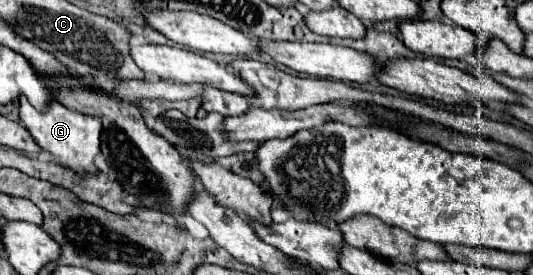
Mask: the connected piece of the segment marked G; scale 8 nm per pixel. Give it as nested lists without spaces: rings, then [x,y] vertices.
[[[20,97],[20,123],[30,131],[34,141],[44,149],[50,151],[60,165],[74,169],[76,173],[96,173],[94,157],[100,151],[100,133],[102,125],[98,117],[90,117],[84,113],[74,113],[72,109],[66,109],[58,101],[50,101],[44,111],[34,109],[26,97]]]

